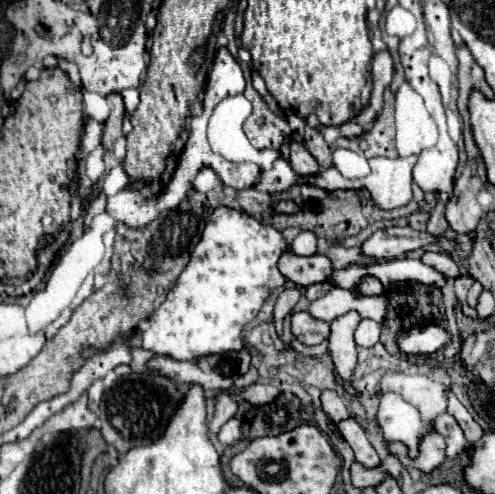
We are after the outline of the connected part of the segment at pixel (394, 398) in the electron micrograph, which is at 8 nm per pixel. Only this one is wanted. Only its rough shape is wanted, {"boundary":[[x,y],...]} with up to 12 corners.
{"boundary":[[400,394],[380,396],[384,440],[402,442],[408,456],[434,430]]}

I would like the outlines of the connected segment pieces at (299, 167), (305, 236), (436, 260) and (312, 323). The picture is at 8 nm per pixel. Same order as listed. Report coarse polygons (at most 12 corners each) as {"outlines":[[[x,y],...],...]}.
{"outlines":[[[290,144],[290,164],[300,176],[320,172],[302,144]],[[300,232],[292,250],[298,256],[316,254],[316,236]],[[424,254],[424,264],[448,278],[460,278],[458,264],[448,254]],[[308,312],[290,316],[290,330],[302,344],[320,344],[330,324]]]}

